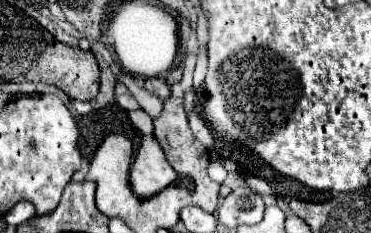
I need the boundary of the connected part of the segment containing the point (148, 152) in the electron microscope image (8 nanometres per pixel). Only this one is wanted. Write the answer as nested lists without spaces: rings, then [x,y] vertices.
[[[143,137],[135,163],[131,167],[131,187],[143,199],[157,195],[177,179],[175,169],[165,159],[155,137]]]

